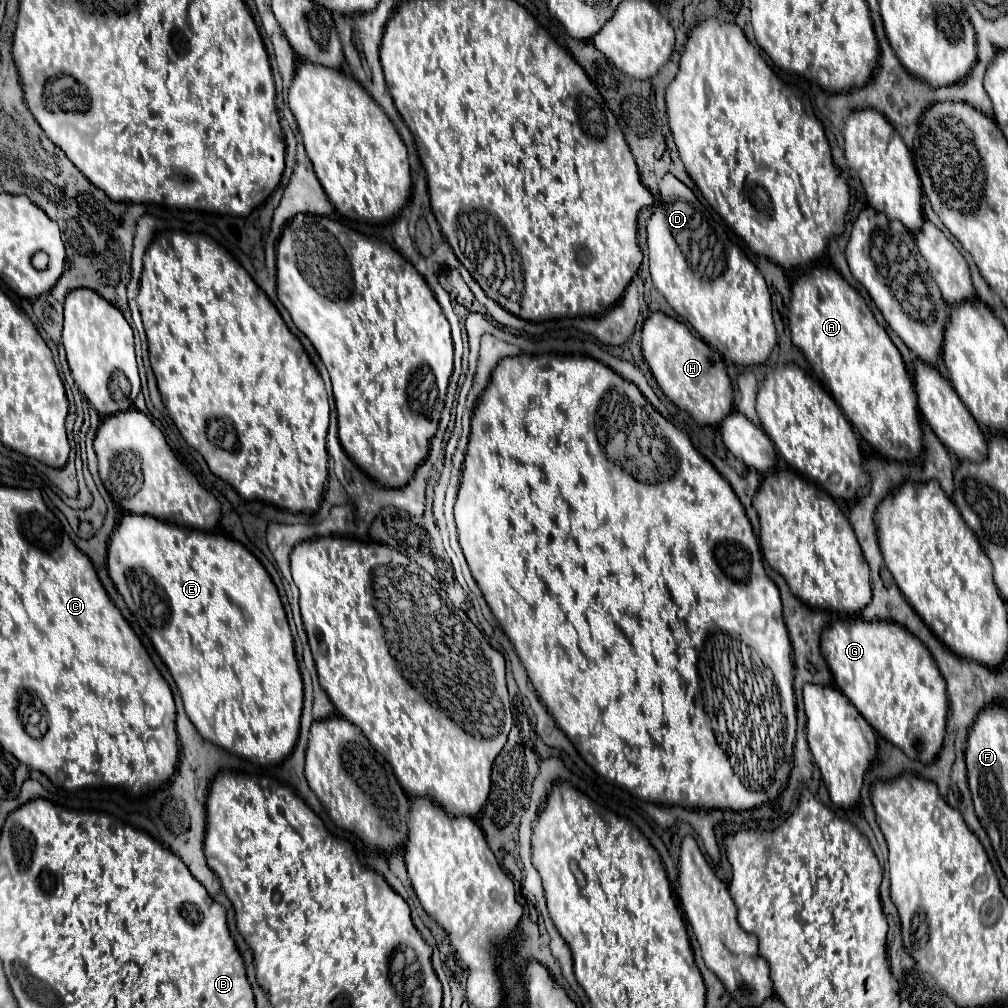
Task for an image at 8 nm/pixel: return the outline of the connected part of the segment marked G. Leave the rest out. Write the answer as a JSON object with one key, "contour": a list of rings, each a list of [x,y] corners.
{"contour":[[[838,621],[824,629],[822,641],[820,641],[822,657],[826,659],[836,687],[856,705],[856,709],[862,713],[862,717],[892,745],[900,747],[910,759],[932,763],[942,747],[944,741],[944,729],[946,729],[946,713],[948,713],[948,701],[946,701],[946,685],[938,671],[936,661],[932,661],[932,653],[928,653],[928,647],[912,633],[908,633],[904,627],[890,623],[890,621]]]}

